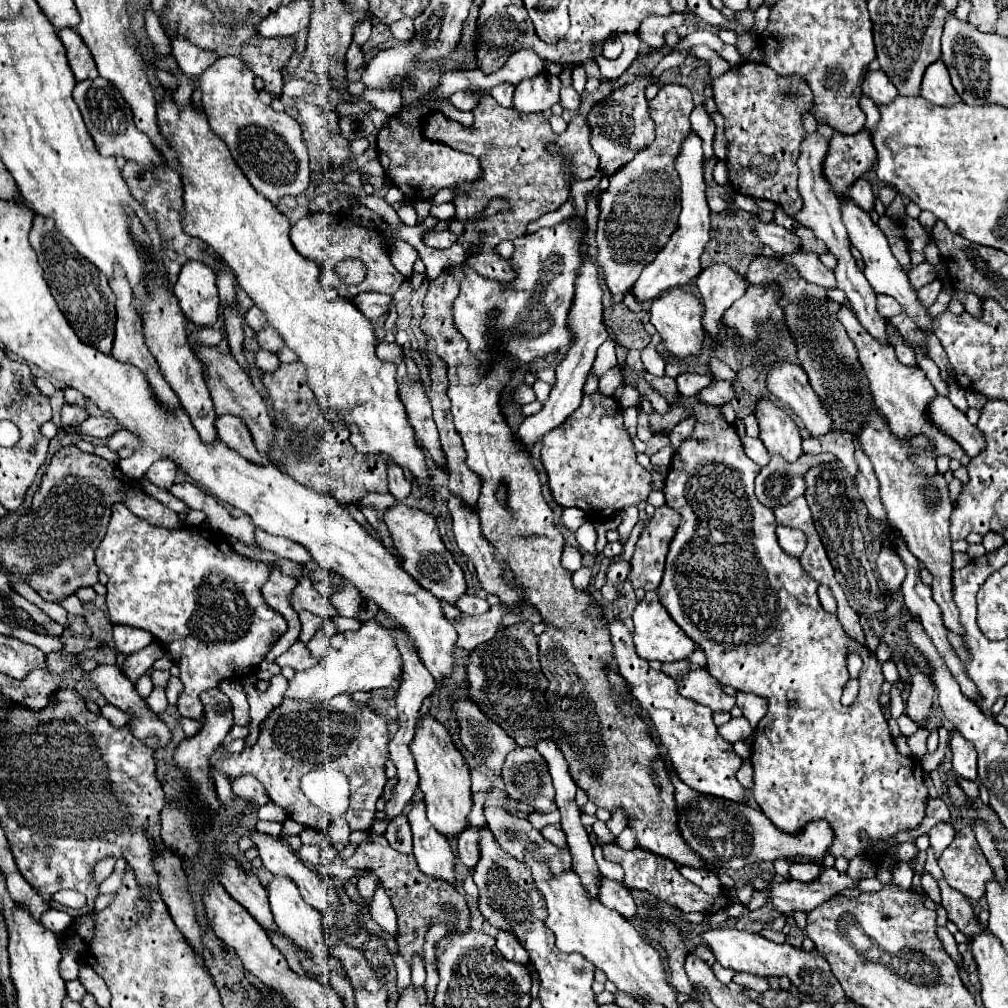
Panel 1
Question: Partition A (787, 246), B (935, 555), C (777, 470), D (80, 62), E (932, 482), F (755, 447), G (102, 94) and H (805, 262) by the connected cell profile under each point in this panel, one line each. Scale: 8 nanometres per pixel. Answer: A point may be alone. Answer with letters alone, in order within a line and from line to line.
A
B E
C
D
F
G
H

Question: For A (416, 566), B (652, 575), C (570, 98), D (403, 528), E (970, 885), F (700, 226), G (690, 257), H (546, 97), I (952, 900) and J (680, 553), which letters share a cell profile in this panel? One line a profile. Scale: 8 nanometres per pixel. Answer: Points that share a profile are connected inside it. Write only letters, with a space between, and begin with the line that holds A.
A D
B
C
E
F G
H
I
J

